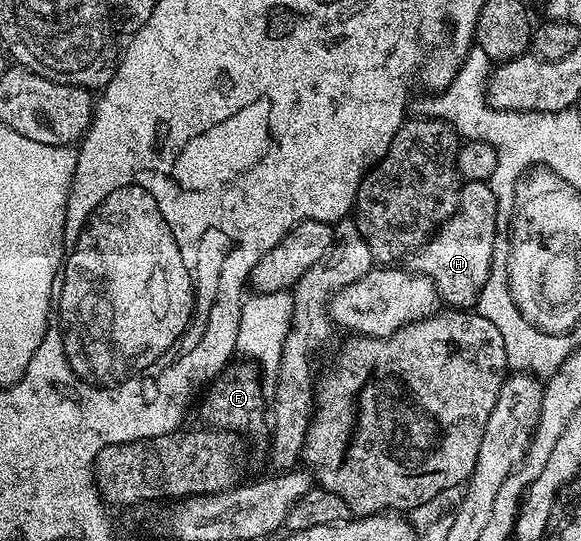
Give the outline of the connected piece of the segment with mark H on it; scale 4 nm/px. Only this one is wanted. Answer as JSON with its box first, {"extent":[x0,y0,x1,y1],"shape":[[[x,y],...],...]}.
{"extent":[406,182,498,310],"shape":[[[466,182],[455,214],[436,229],[420,249],[406,258],[406,268],[435,282],[435,290],[448,306],[474,310],[479,304],[481,287],[485,287],[485,279],[489,279],[498,210],[497,199],[488,182]]]}

